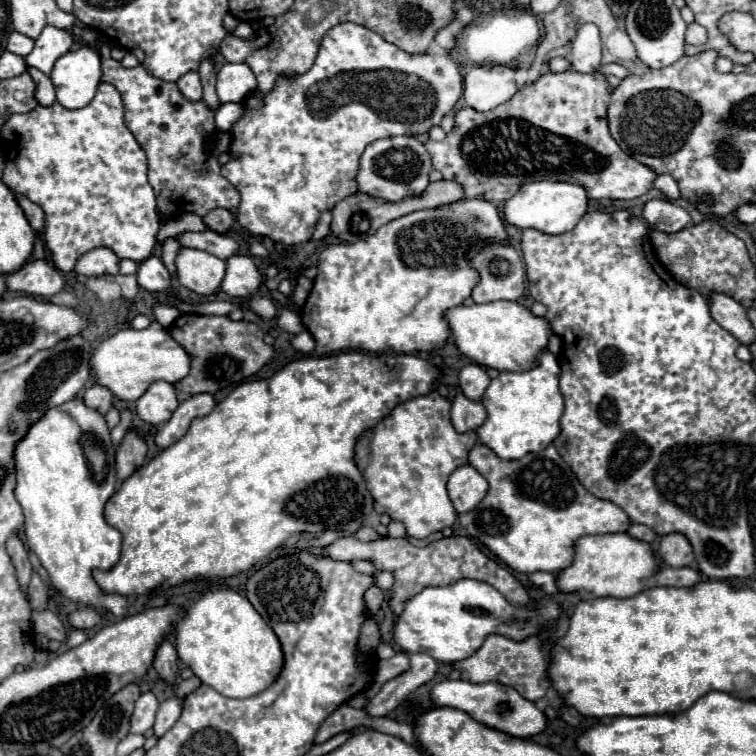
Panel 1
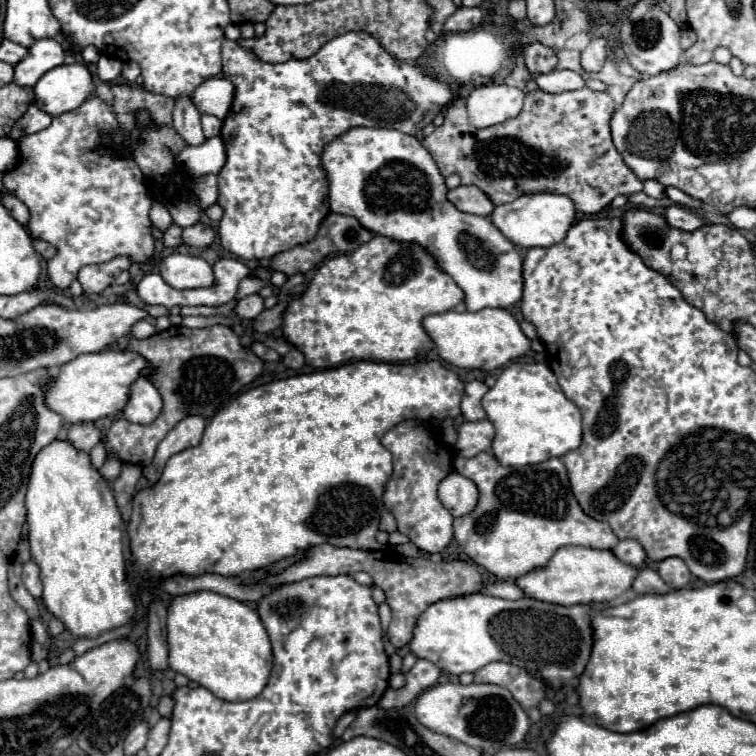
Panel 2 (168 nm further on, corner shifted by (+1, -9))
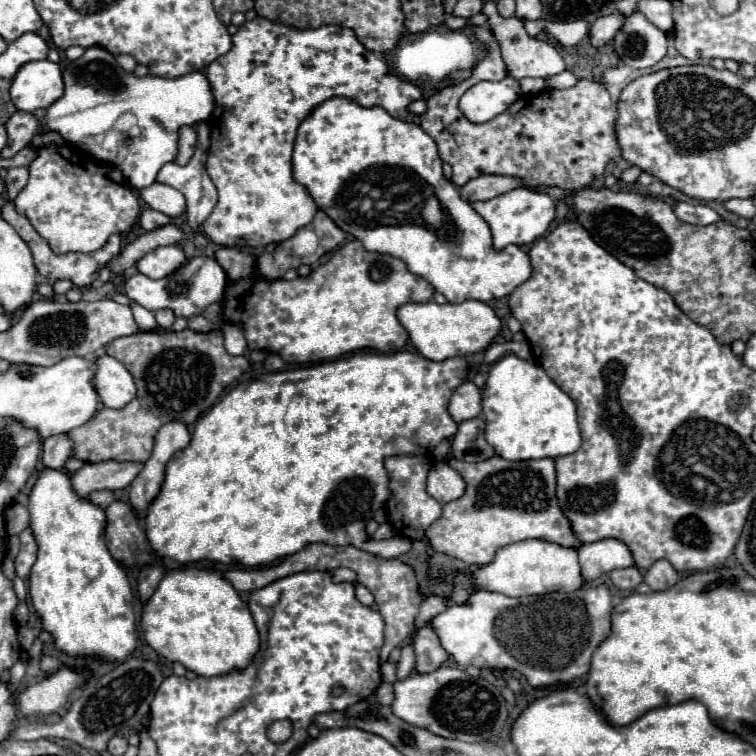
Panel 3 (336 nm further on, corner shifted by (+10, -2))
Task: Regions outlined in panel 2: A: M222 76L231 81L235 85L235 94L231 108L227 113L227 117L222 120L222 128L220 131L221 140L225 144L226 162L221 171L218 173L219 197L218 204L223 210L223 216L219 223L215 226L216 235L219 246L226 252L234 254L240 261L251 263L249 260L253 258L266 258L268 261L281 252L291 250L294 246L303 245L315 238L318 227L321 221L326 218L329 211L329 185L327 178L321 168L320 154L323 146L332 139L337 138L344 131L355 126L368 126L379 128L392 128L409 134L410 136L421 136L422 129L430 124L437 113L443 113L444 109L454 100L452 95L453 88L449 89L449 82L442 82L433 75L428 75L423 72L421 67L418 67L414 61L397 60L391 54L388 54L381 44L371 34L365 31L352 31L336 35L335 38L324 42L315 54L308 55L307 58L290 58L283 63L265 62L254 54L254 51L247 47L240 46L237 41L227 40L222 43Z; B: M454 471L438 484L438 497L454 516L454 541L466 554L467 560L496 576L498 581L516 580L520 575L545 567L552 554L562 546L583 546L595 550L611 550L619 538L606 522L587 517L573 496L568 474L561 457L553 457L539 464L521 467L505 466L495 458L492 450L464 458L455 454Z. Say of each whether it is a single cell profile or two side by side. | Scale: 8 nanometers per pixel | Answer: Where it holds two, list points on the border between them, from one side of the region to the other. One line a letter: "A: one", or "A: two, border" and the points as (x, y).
A: one
B: two, border (454, 471), (468, 477), (478, 490), (478, 498), (472, 509), (468, 513), (454, 517)

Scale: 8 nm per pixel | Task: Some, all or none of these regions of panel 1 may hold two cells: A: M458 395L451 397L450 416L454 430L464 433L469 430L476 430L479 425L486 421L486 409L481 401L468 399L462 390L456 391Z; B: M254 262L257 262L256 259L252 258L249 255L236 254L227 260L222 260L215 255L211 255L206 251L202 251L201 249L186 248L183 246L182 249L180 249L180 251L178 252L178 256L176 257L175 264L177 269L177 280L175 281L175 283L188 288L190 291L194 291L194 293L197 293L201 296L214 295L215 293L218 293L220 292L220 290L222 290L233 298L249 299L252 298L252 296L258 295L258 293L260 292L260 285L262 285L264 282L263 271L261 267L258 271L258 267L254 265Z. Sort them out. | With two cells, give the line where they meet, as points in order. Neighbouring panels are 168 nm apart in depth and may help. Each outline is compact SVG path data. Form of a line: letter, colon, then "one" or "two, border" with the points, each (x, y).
A: one
B: two, border (226, 260), (224, 276), (220, 285), (221, 289)

